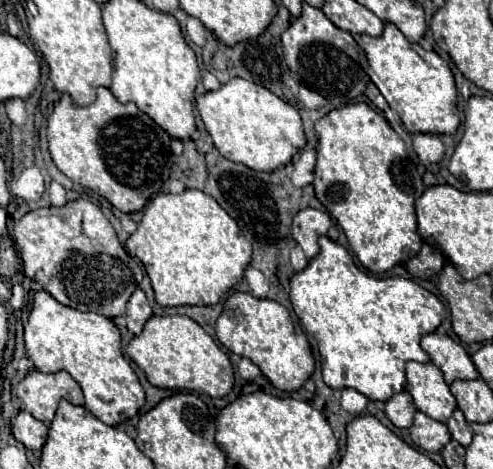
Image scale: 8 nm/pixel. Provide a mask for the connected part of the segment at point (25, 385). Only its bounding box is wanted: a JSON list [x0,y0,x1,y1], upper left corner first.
[17,370,83,424]

